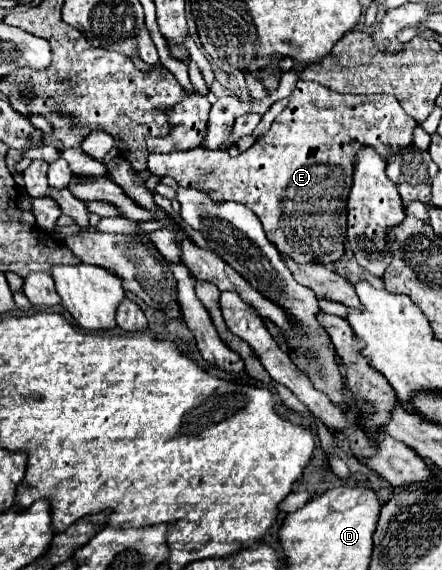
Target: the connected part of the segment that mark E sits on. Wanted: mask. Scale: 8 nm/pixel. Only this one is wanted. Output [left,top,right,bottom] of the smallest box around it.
[147,82,417,264]

